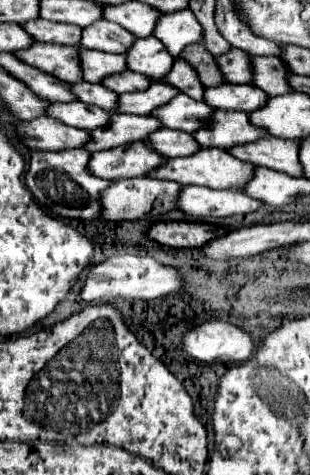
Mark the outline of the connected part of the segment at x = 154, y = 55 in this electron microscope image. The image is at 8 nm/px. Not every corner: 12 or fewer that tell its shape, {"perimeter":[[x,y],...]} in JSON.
{"perimeter":[[143,38],[127,54],[129,70],[161,80],[175,58]]}

